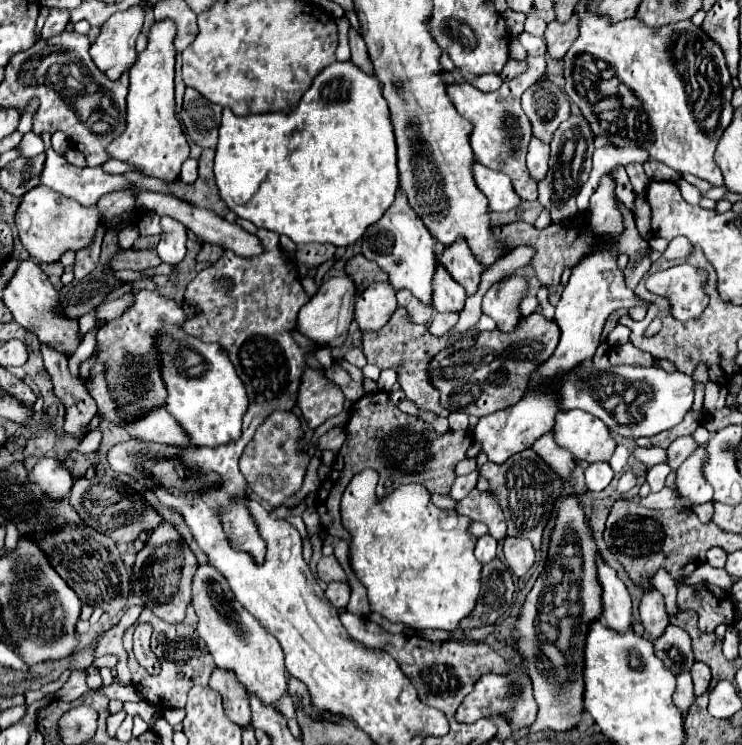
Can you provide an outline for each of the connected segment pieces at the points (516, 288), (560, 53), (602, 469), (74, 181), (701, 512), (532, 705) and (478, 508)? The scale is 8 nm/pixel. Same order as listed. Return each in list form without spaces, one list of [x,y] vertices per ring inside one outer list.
[[[510,277],[492,285],[482,299],[482,313],[492,317],[502,331],[512,331],[514,323],[518,321],[518,303],[524,297],[526,279]]]
[[[572,17],[566,23],[556,23],[550,21],[544,33],[544,41],[548,45],[548,55],[552,59],[562,59],[566,55],[566,51],[570,49],[570,43],[574,43],[574,39],[578,37],[578,19]]]
[[[590,463],[584,469],[584,479],[586,479],[586,487],[590,491],[602,491],[604,487],[608,487],[608,483],[612,481],[614,471],[610,469],[608,463]]]
[[[48,149],[40,185],[76,199],[80,205],[96,205],[98,197],[128,187],[128,181],[122,175],[104,173],[100,167],[74,167],[54,149]]]
[[[712,501],[700,505],[695,505],[692,507],[692,510],[697,514],[703,523],[708,523],[711,520],[714,512]]]
[[[508,661],[508,671],[506,673],[484,673],[474,683],[474,689],[466,695],[462,705],[458,707],[456,719],[462,721],[462,723],[472,723],[476,719],[486,717],[486,713],[506,715],[510,725],[516,727],[516,729],[528,727],[528,725],[532,725],[536,721],[538,705],[534,701],[532,681],[530,681],[530,675],[526,671],[526,663],[524,661],[520,661],[520,665],[516,665],[514,661]]]
[[[476,489],[470,491],[468,497],[464,497],[456,509],[470,517],[472,521],[482,521],[490,535],[496,537],[498,541],[506,537],[506,521],[504,521],[504,515],[502,515],[502,509],[498,509],[498,503],[494,499],[490,499],[488,493],[480,493]]]

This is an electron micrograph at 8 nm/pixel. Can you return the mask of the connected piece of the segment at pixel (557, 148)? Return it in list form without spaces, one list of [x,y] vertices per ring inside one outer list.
[[[562,123],[554,131],[554,139],[550,143],[550,169],[542,183],[538,183],[540,197],[538,201],[542,207],[550,209],[552,223],[566,223],[566,219],[572,219],[578,213],[576,207],[576,195],[580,187],[586,183],[590,169],[592,169],[592,153],[594,153],[594,135],[590,131],[588,123]]]

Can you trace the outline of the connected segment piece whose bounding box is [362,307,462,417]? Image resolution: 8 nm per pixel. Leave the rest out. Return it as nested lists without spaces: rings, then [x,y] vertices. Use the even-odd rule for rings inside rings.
[[[402,307],[396,311],[394,321],[390,321],[380,331],[362,333],[362,349],[364,349],[368,363],[372,363],[380,369],[392,367],[398,371],[398,383],[400,383],[402,391],[406,393],[406,397],[416,403],[416,407],[432,411],[432,413],[442,415],[442,417],[448,417],[448,411],[440,405],[440,393],[430,383],[430,361],[434,359],[436,353],[446,349],[452,339],[460,341],[460,337],[462,337],[460,333],[452,333],[452,331],[442,335],[442,337],[434,337],[426,325],[414,323],[410,319],[408,311]]]

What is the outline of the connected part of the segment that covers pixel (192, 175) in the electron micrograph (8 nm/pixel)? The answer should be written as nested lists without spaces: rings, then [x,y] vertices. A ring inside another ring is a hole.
[[[186,159],[182,165],[182,173],[180,173],[180,181],[184,183],[194,183],[198,177],[198,161],[196,159]]]

